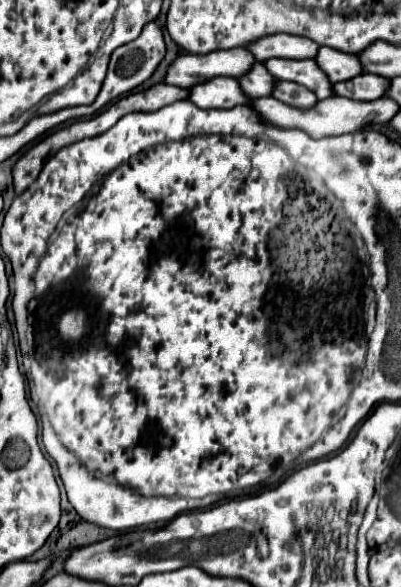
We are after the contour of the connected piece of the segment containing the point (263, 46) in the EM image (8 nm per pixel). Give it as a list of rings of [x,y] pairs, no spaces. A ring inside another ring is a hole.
[[[272,34],[246,44],[246,50],[250,50],[258,62],[268,58],[314,58],[318,48],[320,46],[316,46],[310,38],[292,34]]]

